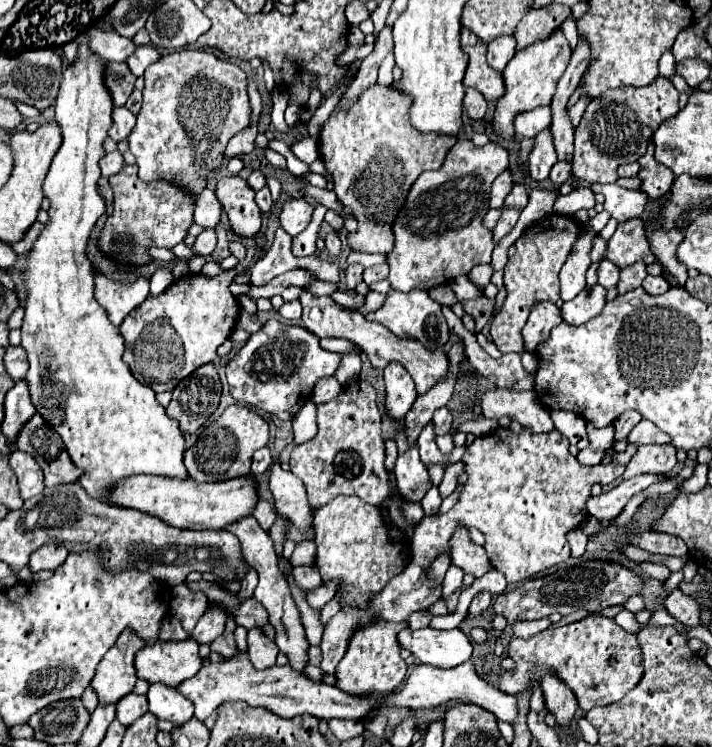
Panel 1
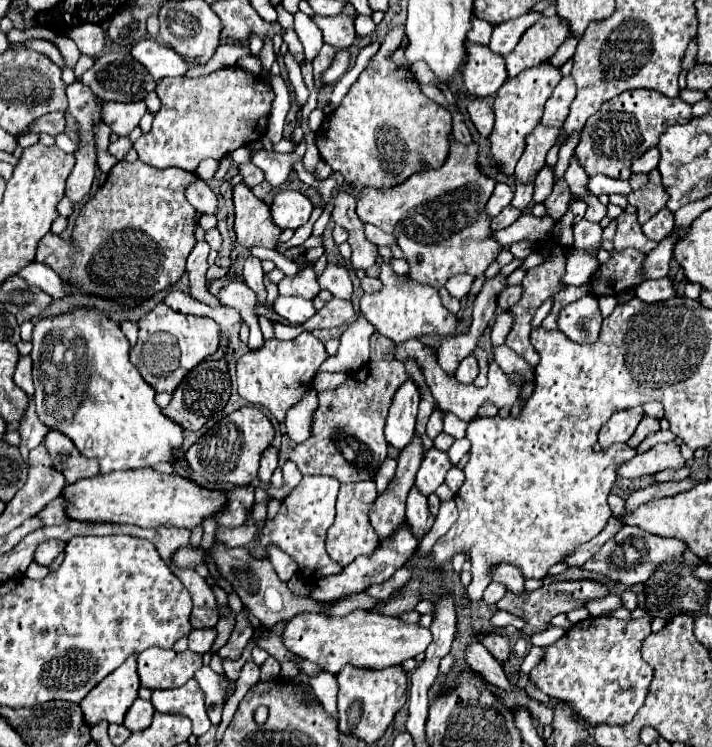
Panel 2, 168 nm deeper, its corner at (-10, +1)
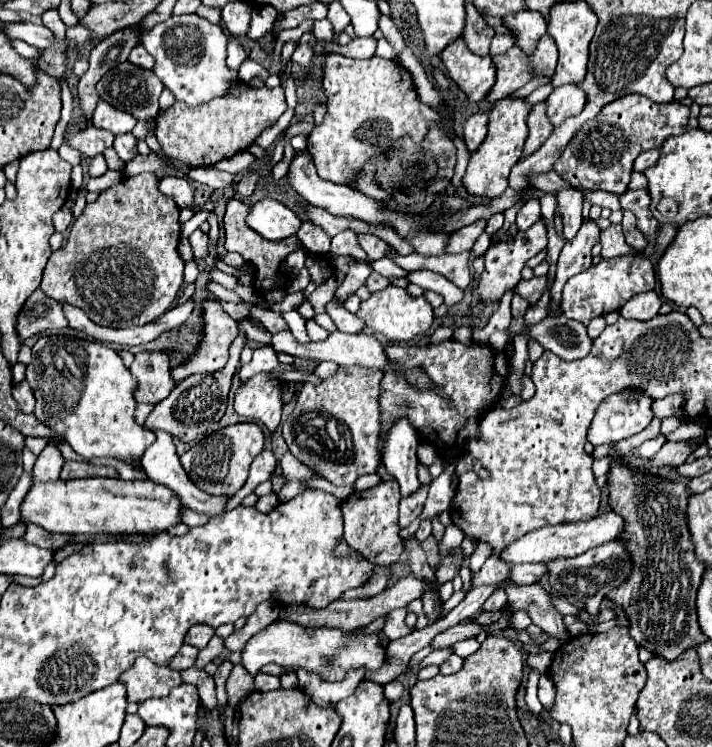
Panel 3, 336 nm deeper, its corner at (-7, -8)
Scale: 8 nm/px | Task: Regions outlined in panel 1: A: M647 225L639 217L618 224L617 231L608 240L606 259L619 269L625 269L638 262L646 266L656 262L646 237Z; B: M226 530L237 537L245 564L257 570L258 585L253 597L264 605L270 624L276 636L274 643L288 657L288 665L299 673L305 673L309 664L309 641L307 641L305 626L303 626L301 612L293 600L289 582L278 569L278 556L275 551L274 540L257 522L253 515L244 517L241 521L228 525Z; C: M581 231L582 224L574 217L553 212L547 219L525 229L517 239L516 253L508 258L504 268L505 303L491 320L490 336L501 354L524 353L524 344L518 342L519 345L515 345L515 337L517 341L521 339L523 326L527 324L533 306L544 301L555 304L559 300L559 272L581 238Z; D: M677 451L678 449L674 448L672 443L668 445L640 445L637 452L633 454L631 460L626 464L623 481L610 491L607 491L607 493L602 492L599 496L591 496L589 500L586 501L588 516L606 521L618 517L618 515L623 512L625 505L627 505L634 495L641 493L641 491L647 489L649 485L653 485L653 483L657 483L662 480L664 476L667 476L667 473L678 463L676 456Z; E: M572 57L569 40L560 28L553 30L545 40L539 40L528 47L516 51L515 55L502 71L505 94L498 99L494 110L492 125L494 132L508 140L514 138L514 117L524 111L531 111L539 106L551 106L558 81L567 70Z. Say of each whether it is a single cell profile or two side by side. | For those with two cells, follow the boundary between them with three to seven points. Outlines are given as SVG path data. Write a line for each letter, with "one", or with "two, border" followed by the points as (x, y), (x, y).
A: one
B: one
C: one
D: two, border (664, 475), (662, 473), (642, 473), (623, 480)
E: one

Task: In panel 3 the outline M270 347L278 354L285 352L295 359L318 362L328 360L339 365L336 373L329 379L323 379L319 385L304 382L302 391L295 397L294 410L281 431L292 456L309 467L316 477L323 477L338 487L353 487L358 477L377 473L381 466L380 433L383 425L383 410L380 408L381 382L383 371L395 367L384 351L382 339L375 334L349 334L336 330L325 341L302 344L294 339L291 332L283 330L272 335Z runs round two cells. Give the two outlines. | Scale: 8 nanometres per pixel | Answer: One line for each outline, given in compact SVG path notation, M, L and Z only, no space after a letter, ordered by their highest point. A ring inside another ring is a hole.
M278 331L272 335L271 348L275 350L276 353L281 354L282 352L288 353L291 357L295 359L304 359L306 361L334 361L337 365L346 366L362 366L364 368L377 369L380 372L385 371L388 368L394 368L395 365L388 358L387 353L385 353L385 346L383 345L382 339L375 334L366 334L363 332L356 334L344 333L342 331L334 331L328 336L328 339L320 342L309 342L302 344L294 339L292 333L289 331Z
M341 365L329 379L319 385L303 383L302 391L295 397L292 414L283 424L281 434L288 450L300 463L309 467L318 478L330 481L338 487L353 487L358 477L377 473L381 466L380 433L383 410L380 408L383 372L362 366Z

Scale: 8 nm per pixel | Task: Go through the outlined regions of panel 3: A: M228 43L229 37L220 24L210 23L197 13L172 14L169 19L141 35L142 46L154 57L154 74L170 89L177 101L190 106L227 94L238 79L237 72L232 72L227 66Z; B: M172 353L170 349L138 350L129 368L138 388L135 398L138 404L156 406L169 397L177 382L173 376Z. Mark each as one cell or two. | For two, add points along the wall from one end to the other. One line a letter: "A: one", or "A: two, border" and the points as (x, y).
A: one
B: one

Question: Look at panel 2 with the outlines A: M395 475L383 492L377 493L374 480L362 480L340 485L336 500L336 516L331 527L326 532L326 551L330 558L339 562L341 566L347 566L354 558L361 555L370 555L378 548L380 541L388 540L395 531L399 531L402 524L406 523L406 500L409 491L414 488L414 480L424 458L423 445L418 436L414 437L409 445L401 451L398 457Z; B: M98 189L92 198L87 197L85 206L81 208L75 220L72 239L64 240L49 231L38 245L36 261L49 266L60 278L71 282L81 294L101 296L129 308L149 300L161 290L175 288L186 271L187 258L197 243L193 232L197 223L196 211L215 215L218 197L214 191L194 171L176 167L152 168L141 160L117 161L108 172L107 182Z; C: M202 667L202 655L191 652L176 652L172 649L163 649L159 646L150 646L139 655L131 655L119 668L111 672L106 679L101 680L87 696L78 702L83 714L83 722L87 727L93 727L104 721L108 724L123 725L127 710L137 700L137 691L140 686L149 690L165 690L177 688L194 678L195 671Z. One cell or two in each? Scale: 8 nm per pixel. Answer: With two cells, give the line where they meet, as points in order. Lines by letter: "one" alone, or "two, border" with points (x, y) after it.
A: two, border (378, 493), (367, 508), (367, 517), (376, 536), (380, 540)
B: two, border (198, 177), (191, 181), (185, 189), (187, 201), (196, 210)
C: two, border (136, 655), (135, 667), (140, 685)

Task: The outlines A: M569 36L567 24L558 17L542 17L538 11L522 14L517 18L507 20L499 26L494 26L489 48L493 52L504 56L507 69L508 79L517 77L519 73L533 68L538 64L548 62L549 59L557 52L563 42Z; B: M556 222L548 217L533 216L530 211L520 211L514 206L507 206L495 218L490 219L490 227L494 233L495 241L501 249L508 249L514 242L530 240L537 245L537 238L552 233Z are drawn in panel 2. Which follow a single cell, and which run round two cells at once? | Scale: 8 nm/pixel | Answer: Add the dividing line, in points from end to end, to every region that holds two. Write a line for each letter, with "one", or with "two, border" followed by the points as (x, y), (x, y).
A: two, border (542, 17), (539, 17), (520, 36), (518, 42), (504, 57)
B: two, border (522, 211), (505, 228), (493, 232)

